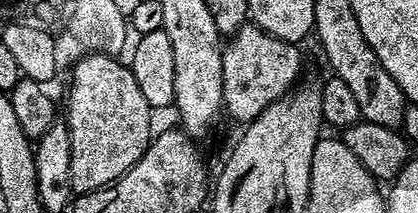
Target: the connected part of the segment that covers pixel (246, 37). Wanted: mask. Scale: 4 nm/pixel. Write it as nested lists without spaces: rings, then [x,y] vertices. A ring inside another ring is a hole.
[[[244,25],[229,36],[222,49],[222,101],[225,114],[246,125],[265,107],[283,98],[299,82],[302,55],[299,44],[279,41],[257,25]]]

